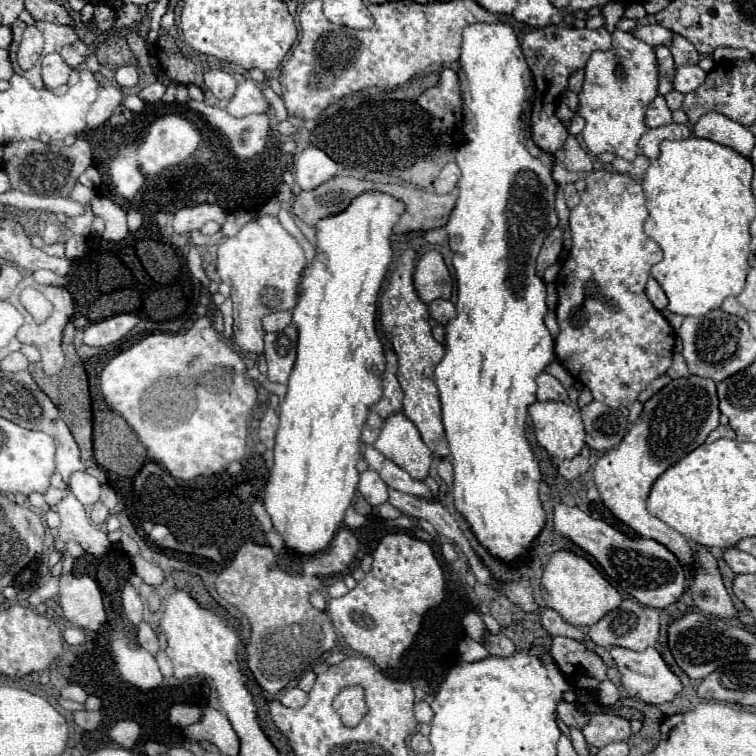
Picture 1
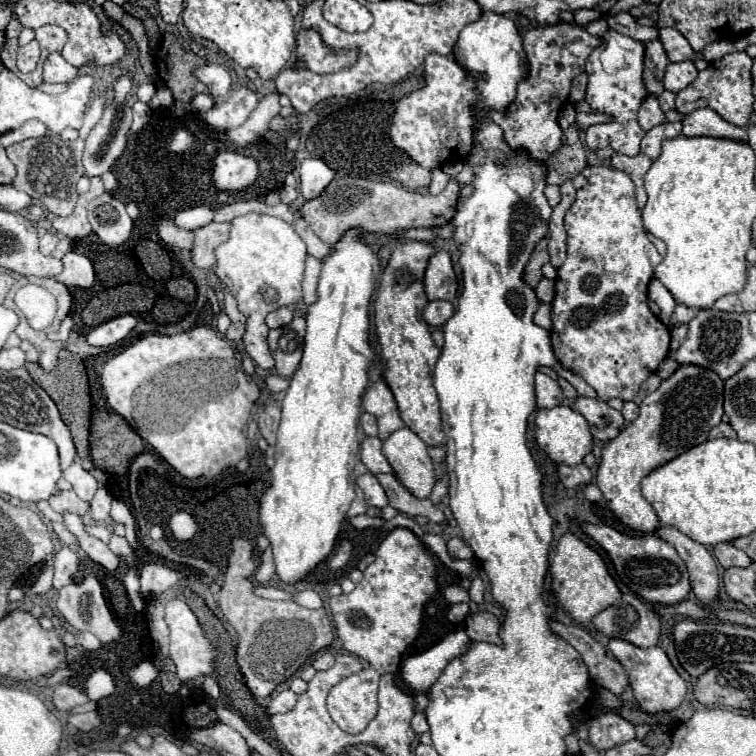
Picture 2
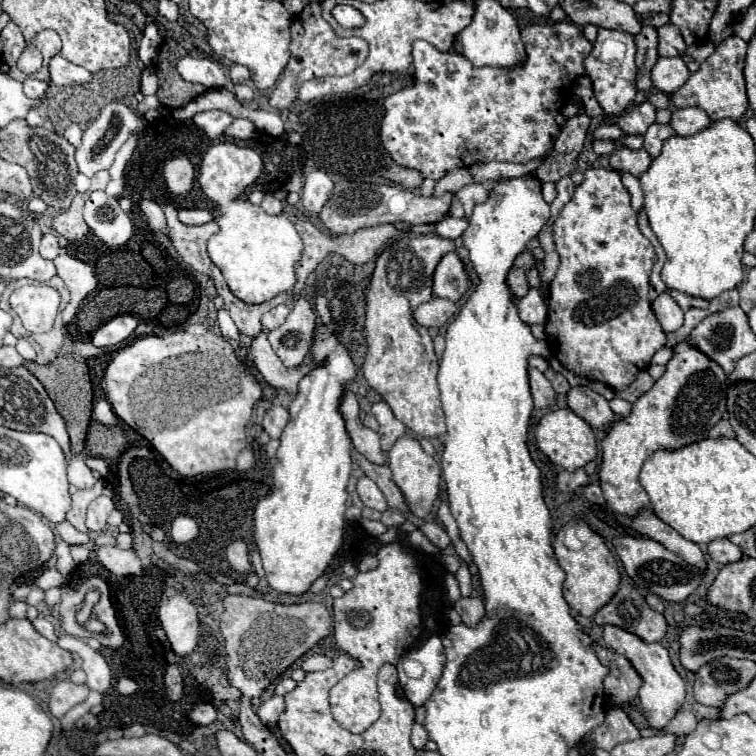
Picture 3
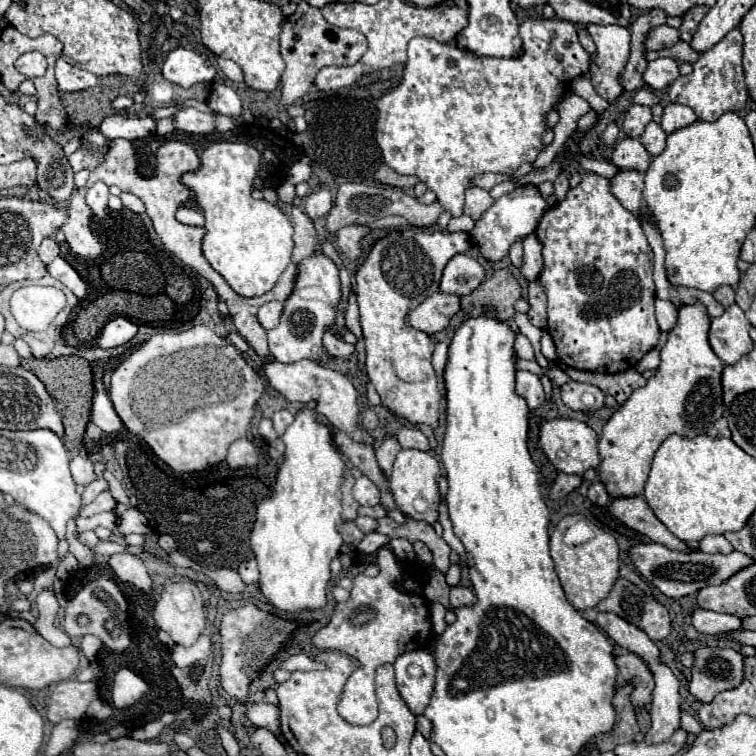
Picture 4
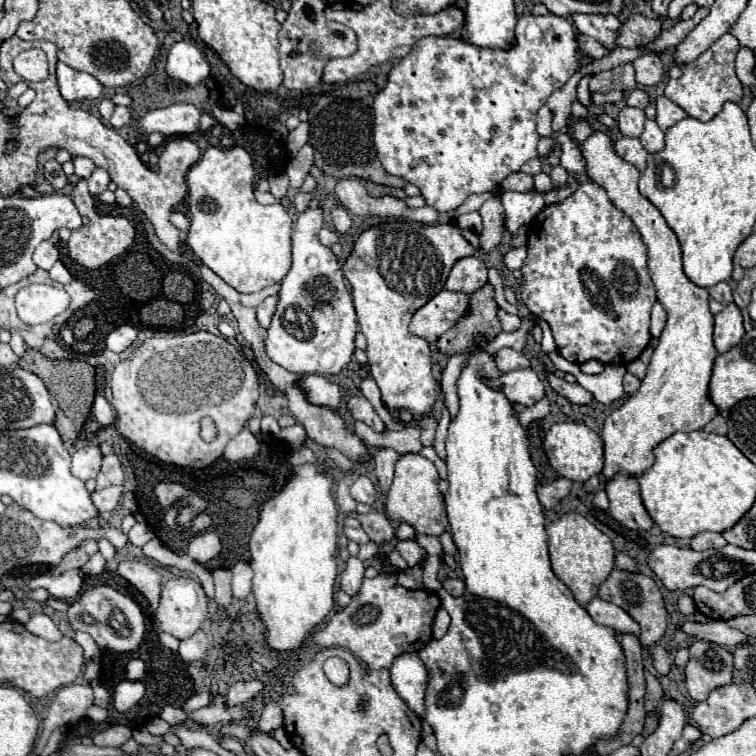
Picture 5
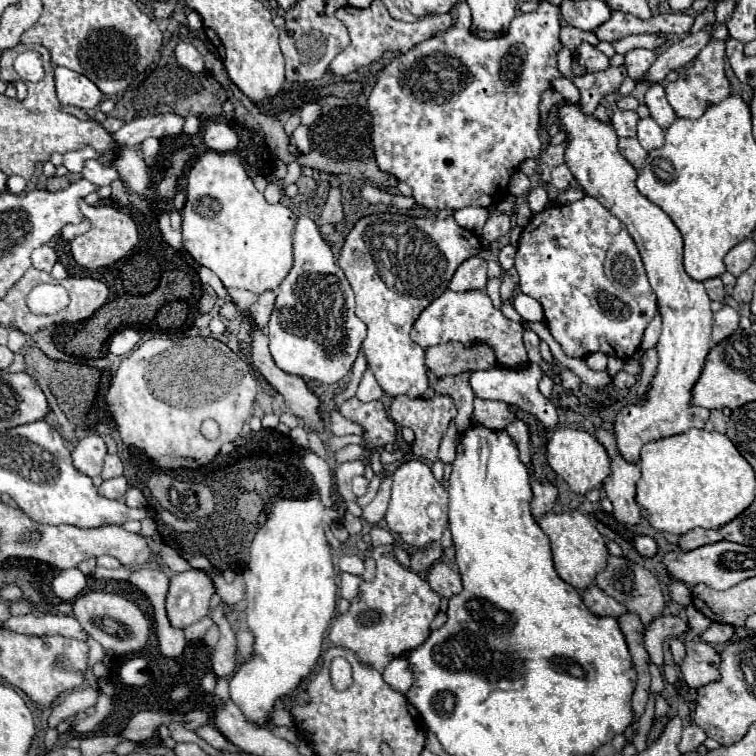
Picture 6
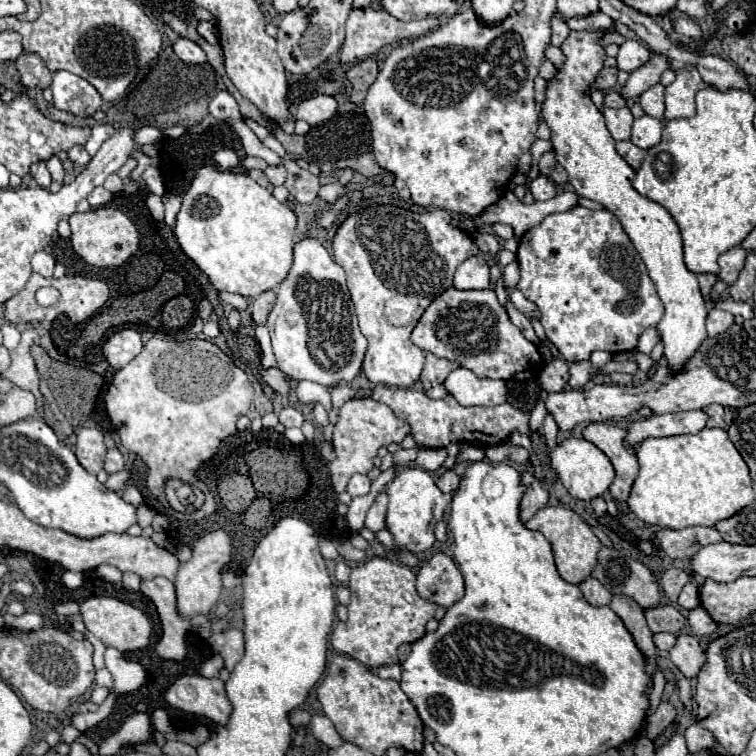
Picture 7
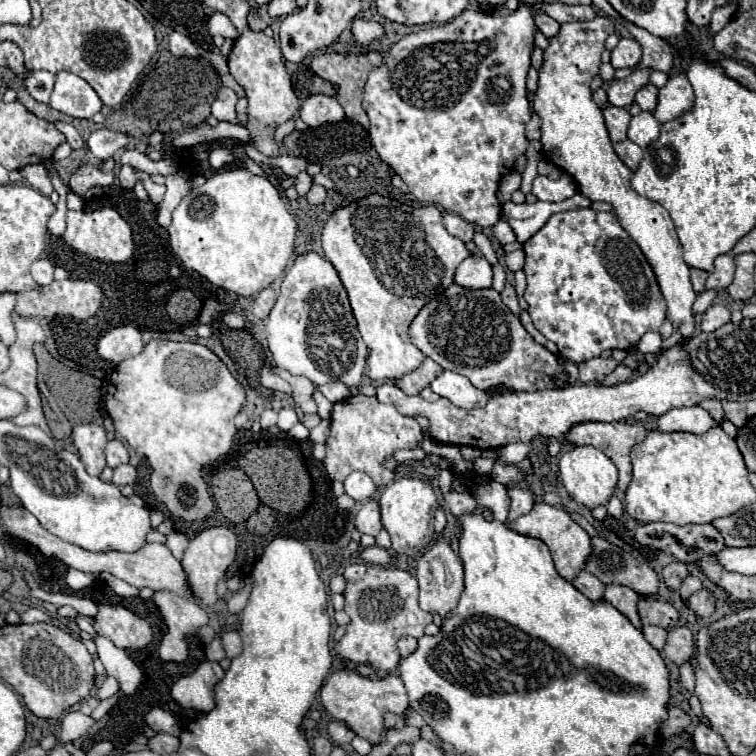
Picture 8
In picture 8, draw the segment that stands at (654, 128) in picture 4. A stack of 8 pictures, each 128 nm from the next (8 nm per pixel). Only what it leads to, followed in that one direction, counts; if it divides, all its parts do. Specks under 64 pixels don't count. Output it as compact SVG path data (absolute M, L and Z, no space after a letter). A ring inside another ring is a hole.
M640 112L638 116L632 116L630 128L628 128L628 138L634 144L638 144L640 148L646 148L658 136L660 136L660 126L650 112Z

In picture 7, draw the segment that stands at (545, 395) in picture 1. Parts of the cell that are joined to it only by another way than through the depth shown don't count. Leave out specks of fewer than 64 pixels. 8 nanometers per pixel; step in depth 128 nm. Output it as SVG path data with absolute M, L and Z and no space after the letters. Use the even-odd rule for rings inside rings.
M456 368L444 380L450 396L462 406L496 406L508 396L506 382L502 380L480 380L470 370ZM548 414L546 420L544 420L544 436L546 436L546 444L548 444L550 450L554 450L554 448L558 446L556 434L558 434L558 428L556 428L556 424L554 424L554 418Z

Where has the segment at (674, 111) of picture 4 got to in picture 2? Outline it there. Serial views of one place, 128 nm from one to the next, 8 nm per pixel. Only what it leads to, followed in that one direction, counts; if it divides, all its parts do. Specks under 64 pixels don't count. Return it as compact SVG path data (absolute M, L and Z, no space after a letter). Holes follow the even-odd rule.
M698 108L682 118L684 136L714 136L746 142L746 130L722 120L712 108Z

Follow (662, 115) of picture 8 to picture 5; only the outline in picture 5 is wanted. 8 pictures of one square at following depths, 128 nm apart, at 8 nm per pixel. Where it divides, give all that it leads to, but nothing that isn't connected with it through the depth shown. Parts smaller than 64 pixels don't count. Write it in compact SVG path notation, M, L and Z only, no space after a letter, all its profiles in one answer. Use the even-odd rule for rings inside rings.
M730 34L720 36L694 62L682 66L682 76L678 80L668 80L664 94L674 104L678 104L688 116L692 116L700 122L708 122L722 110L726 100L730 100L730 102L742 100L742 84L734 72L734 58L736 58L738 50L740 50L740 44L734 36L730 36Z

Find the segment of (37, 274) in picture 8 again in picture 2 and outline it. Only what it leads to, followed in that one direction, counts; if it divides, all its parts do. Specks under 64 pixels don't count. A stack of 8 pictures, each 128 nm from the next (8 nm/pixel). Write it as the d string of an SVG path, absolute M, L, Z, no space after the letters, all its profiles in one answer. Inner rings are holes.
M44 232L44 234L40 236L40 252L42 252L44 256L52 256L58 240L60 240L60 238L58 238L56 232Z

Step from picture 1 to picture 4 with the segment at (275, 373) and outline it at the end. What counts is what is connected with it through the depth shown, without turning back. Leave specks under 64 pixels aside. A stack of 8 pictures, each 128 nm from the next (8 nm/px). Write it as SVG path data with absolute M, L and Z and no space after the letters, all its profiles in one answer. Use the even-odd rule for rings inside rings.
M314 252L310 258L300 260L294 276L294 290L284 302L280 324L268 330L270 354L282 364L292 364L300 360L312 360L324 364L330 362L332 356L326 352L322 344L322 336L326 332L338 336L334 326L336 326L340 300L342 300L342 286L340 286L338 266L334 264L334 260L322 252Z

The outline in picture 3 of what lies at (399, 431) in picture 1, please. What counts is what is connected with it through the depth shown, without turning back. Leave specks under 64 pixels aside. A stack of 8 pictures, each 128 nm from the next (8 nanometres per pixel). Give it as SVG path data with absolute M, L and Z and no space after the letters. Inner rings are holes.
M402 436L394 444L394 448L388 452L388 466L392 470L392 480L400 488L400 492L404 494L404 500L406 500L410 512L416 518L424 520L430 514L434 500L438 498L438 492L440 492L440 466L438 466L438 462L420 448L416 438Z

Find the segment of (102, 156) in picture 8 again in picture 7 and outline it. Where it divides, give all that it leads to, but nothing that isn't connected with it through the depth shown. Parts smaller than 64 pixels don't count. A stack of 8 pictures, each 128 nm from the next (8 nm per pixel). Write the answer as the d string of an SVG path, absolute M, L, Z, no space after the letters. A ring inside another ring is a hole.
M98 124L98 126L92 128L92 134L90 134L90 138L88 138L84 148L88 150L90 156L94 156L98 152L98 148L102 146L102 142L108 140L112 134L114 134L114 128L110 124ZM152 126L140 128L140 130L136 132L136 136L134 136L134 142L136 142L138 148L144 146L144 144L154 144L154 142L158 142L158 140L162 140L162 132L160 132L158 128L152 128Z

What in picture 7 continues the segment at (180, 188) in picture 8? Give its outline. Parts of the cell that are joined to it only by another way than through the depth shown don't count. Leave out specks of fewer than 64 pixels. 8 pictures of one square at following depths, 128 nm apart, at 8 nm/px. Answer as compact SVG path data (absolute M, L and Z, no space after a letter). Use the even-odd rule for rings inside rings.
M178 196L164 198L164 224L166 226L174 228L174 218L178 214L178 210L180 210L180 204L182 204L182 200Z

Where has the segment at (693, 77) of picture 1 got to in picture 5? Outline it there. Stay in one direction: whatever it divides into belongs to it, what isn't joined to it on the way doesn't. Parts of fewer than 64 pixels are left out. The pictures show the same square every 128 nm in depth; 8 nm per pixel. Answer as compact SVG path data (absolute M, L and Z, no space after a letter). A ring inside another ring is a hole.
M642 54L632 62L636 70L636 82L642 86L654 86L664 76L664 66L656 54Z

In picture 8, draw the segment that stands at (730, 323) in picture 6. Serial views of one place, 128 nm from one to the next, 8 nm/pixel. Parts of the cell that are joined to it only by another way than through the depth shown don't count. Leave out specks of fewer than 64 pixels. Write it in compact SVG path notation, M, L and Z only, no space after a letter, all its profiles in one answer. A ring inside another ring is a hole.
M712 304L704 312L700 328L702 328L702 332L712 332L712 330L724 326L728 320L730 320L730 310L726 306L722 306L722 304Z

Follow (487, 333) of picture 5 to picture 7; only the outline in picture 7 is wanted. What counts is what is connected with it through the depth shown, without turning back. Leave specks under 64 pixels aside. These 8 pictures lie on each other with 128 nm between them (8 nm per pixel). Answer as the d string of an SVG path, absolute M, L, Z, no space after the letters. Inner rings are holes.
M428 352L426 354L426 364L424 364L424 370L422 370L422 376L420 376L420 384L424 386L424 390L428 390L436 384L442 384L454 368L458 368L458 364L454 364L450 360L436 358L434 354Z

